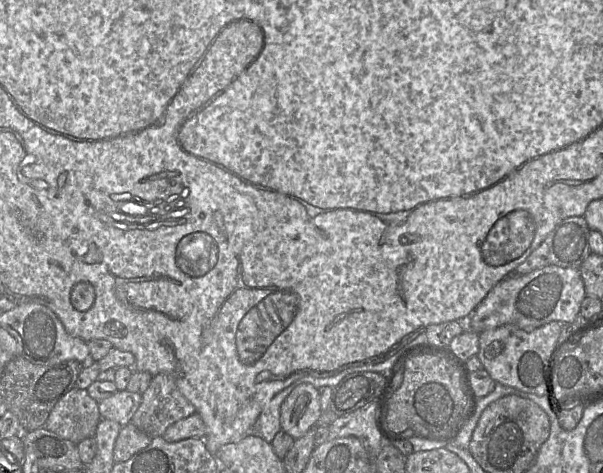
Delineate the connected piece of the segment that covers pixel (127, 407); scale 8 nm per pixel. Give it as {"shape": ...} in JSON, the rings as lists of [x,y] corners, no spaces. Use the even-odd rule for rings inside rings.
{"shape":[[[127,389],[118,390],[112,396],[98,402],[100,416],[124,426],[131,422],[141,398],[139,393],[129,392]]]}

